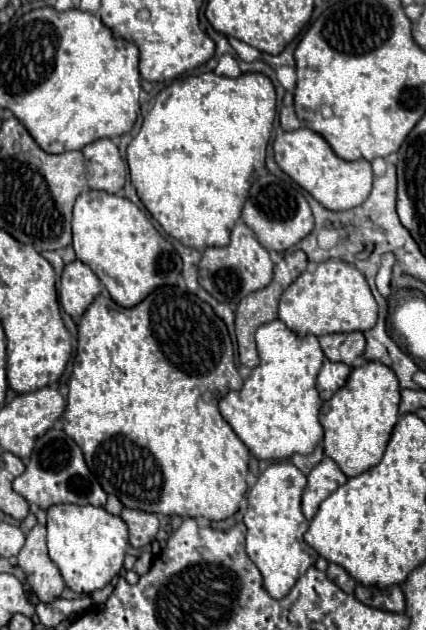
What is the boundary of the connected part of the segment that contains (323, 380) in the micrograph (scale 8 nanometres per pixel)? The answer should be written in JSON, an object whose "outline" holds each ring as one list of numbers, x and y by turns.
{"outline":[[325,359,325,361,323,361,323,369,321,369,319,377,317,377,317,391,319,391,319,395,321,395,325,401,331,399,333,393,339,391,339,389,345,385,349,373,351,373,351,367,349,367,349,365,345,365,345,363,335,363,335,361]]}

